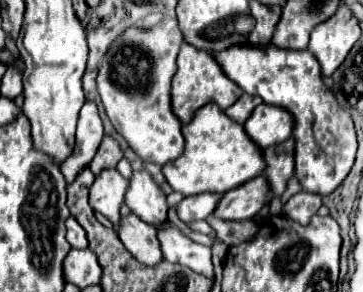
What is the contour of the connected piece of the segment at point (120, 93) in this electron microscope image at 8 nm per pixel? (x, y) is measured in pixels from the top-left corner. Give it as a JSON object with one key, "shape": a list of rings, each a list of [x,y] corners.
{"shape":[[[163,17],[149,31],[127,29],[107,49],[99,63],[97,89],[105,111],[129,147],[151,163],[165,165],[183,153],[185,139],[181,121],[171,111],[171,79],[177,71],[177,53],[183,43],[181,29],[175,19]]]}

